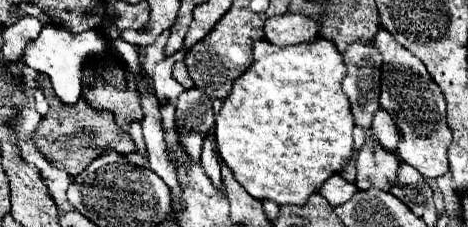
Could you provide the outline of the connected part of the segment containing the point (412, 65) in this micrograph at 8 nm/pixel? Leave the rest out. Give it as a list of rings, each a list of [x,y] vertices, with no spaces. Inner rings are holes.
[[[378,31],[376,37],[374,37],[374,45],[378,47],[378,51],[382,53],[384,57],[384,63],[382,63],[382,91],[380,91],[380,107],[386,109],[398,131],[400,131],[400,143],[398,143],[398,155],[404,163],[412,165],[414,169],[418,169],[424,177],[430,177],[430,179],[436,179],[444,173],[448,173],[448,155],[446,155],[446,149],[448,149],[448,143],[452,141],[452,133],[450,133],[450,127],[446,125],[446,101],[444,101],[444,95],[442,91],[438,89],[438,85],[434,83],[434,79],[430,77],[430,73],[426,71],[424,63],[420,63],[410,51],[406,51],[402,45],[396,43],[396,39],[388,33],[388,31]]]

